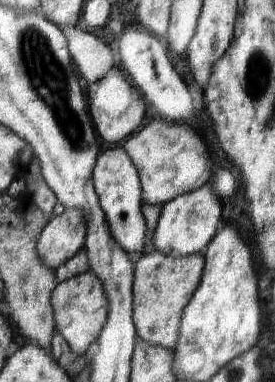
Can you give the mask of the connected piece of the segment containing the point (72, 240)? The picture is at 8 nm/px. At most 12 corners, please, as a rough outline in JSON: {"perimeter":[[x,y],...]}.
{"perimeter":[[62,208],[36,248],[43,265],[58,265],[85,248],[83,210]]}

